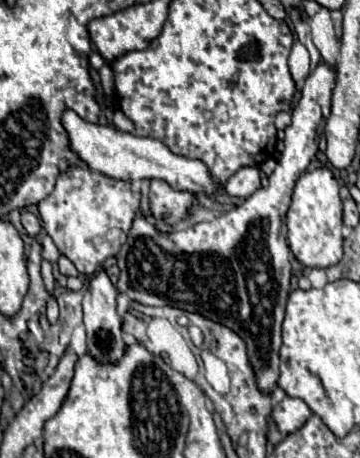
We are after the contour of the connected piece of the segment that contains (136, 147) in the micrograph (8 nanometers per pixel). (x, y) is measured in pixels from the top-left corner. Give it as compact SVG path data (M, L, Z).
M65 109L61 117L61 125L65 127L69 135L69 149L85 161L91 169L115 177L115 179L163 179L173 189L179 191L191 191L191 193L213 193L215 183L207 171L207 167L201 161L185 159L167 149L161 141L155 141L151 137L137 137L131 133L123 133L119 129L113 129L109 125L97 125L81 119L73 109Z

